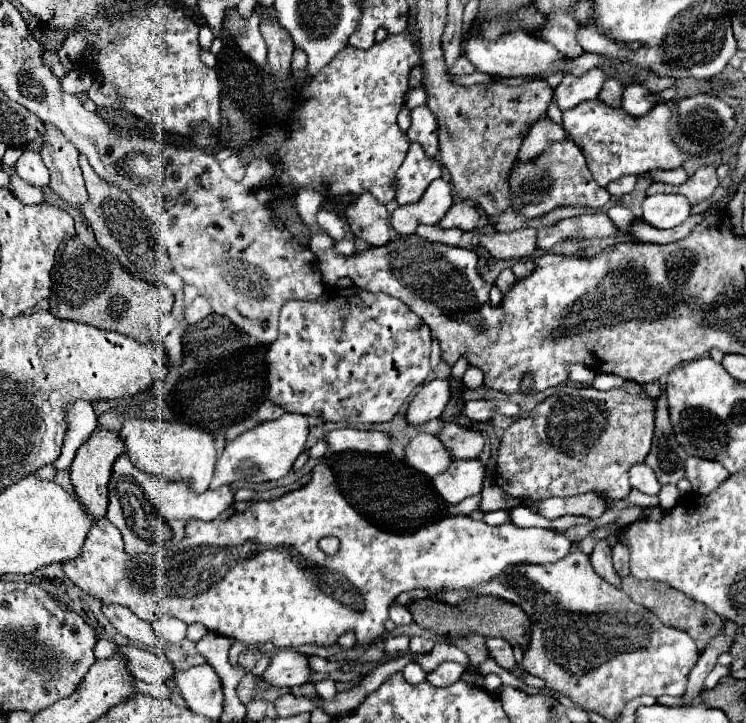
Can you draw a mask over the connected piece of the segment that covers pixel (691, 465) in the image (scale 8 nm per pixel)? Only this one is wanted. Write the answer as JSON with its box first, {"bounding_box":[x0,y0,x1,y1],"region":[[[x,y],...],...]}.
{"bounding_box":[686,456,730,494],"region":[[[690,456],[686,460],[686,478],[690,480],[696,494],[714,492],[728,476],[730,472],[716,460],[704,460],[696,456]]]}

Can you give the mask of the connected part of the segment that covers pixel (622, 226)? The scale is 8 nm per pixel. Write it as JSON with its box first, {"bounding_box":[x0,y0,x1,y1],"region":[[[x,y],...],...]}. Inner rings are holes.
{"bounding_box":[608,206,636,234],"region":[[[612,206],[612,208],[608,210],[608,216],[610,216],[610,220],[614,222],[614,226],[616,226],[620,232],[624,232],[624,234],[630,230],[632,222],[636,220],[636,216],[634,216],[628,208],[624,208],[624,206]]]}

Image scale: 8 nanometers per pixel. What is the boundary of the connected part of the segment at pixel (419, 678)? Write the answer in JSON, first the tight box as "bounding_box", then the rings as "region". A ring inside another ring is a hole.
{"bounding_box":[402,662,426,684],"region":[[[408,662],[402,674],[404,674],[404,678],[406,678],[410,684],[420,684],[420,682],[424,682],[424,678],[426,678],[426,672],[424,672],[424,670],[420,668],[420,664],[416,664],[416,662]]]}

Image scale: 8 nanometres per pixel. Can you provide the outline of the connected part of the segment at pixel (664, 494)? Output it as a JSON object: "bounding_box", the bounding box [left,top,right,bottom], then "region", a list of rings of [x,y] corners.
{"bounding_box":[659,484,680,510],"region":[[[668,484],[661,488],[659,494],[659,506],[664,510],[670,510],[680,501],[680,493],[676,485]]]}

